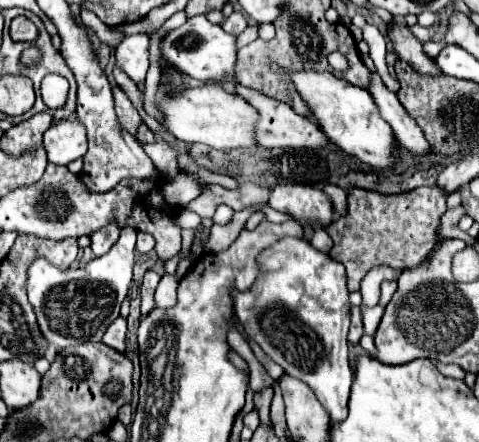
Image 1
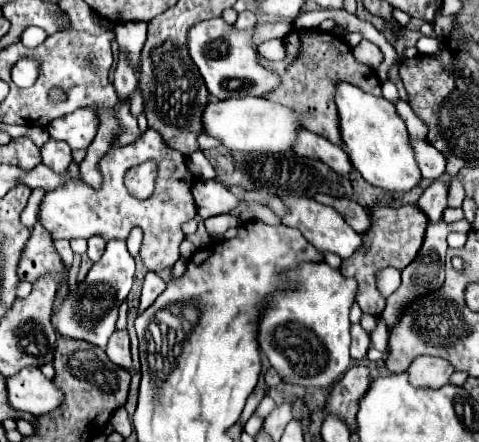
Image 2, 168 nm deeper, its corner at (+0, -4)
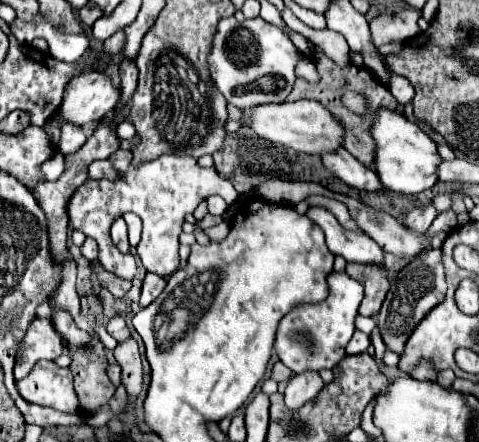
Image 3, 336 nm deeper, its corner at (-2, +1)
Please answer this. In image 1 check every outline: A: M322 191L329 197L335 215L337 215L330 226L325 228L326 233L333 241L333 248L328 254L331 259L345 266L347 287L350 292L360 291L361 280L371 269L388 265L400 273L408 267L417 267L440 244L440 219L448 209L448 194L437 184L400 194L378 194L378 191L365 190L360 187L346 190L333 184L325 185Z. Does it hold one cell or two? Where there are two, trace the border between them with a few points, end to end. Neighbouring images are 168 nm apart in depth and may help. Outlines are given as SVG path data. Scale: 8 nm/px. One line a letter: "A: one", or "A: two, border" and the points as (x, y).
A: two, border (346, 190), (347, 212), (337, 217)

